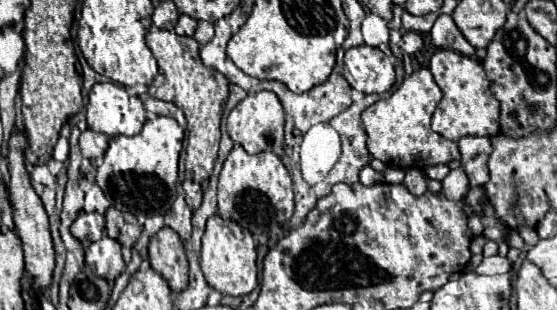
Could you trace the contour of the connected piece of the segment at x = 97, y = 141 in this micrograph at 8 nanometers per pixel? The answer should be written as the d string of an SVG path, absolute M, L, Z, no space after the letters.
M87 128L85 132L81 132L79 146L81 146L83 158L97 160L97 158L103 158L103 154L105 154L105 150L107 150L107 146L109 146L109 136L107 136L107 134L93 132L91 128Z

